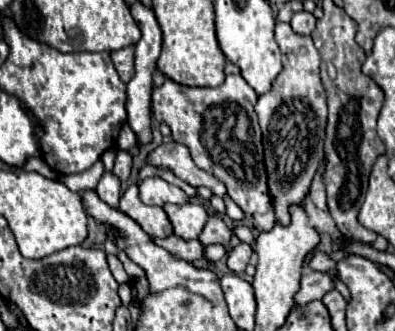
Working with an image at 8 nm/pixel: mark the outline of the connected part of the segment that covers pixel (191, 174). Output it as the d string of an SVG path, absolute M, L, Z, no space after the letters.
M169 141L169 143L161 143L159 147L155 147L149 155L147 155L147 165L159 167L163 171L171 171L175 173L179 179L191 183L193 187L205 185L209 187L215 195L223 197L225 195L225 185L215 179L213 175L201 171L193 159L189 157L189 149L177 141Z

